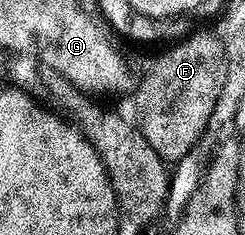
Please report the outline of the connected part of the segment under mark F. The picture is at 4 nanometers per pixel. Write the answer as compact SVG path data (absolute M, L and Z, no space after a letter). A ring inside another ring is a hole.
M213 31L193 33L190 37L185 35L170 45L173 46L150 67L149 74L142 81L140 78L136 86L137 117L135 116L135 124L140 129L143 138L147 139L164 162L176 163L192 149L198 148L197 140L204 135L205 128L210 128L212 112L217 102L220 101L220 93L223 91L228 67L225 62L224 44Z

